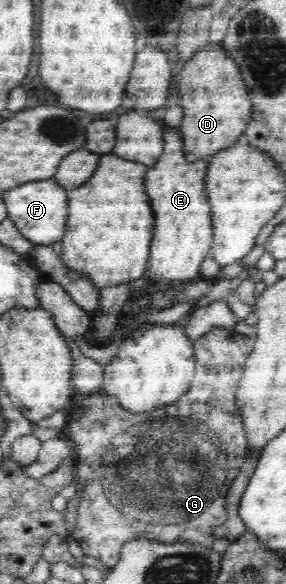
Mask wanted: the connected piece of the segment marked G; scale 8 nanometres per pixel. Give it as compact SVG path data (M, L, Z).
M216 327L210 333L206 333L199 337L194 345L195 356L195 374L190 385L190 389L172 405L160 407L158 411L154 409L145 413L130 413L126 411L118 400L111 395L104 393L89 394L86 399L79 401L75 407L71 409L70 422L67 423L64 430L68 439L73 443L75 473L76 480L80 485L84 485L84 495L78 503L76 525L73 529L73 538L80 544L86 558L94 557L100 559L106 568L112 568L120 559L122 546L134 539L151 539L152 541L160 541L162 543L186 542L190 545L198 545L210 548L214 543L214 527L225 524L228 521L228 512L226 511L226 497L228 496L230 487L244 459L249 451L247 445L246 432L243 426L242 417L236 411L236 403L234 403L234 393L236 393L239 379L242 377L243 367L249 356L253 353L255 347L255 339L238 333L235 329L226 327Z

